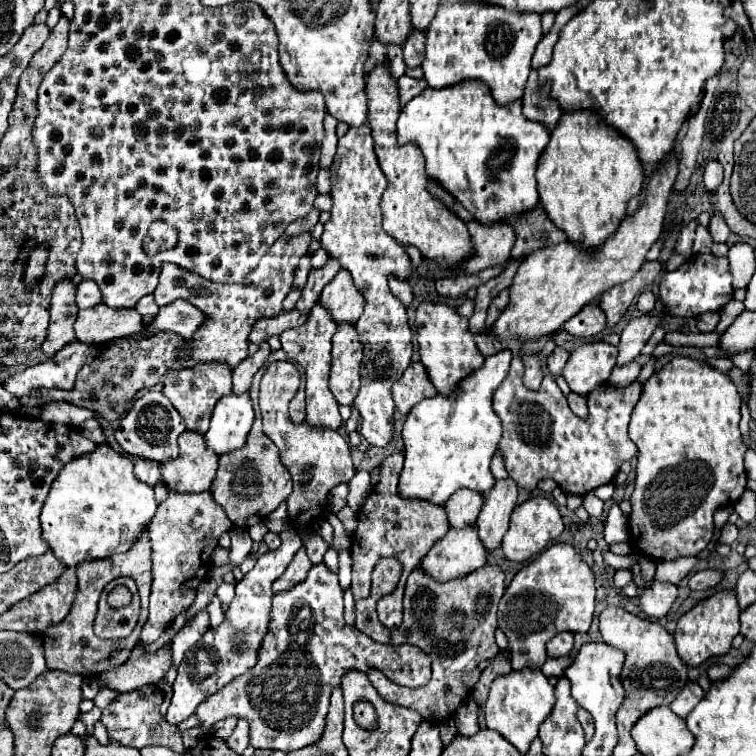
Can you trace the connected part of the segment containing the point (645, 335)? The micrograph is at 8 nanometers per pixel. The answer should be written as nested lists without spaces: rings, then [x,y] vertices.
[[[640,316],[632,322],[626,324],[626,328],[620,334],[620,346],[618,346],[618,366],[632,362],[652,336],[654,328],[658,326],[660,318],[658,316]]]

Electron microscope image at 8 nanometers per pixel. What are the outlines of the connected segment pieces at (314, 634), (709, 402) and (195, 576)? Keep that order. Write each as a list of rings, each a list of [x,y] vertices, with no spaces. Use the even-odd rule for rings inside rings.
[[[324,564],[312,566],[304,584],[276,594],[272,602],[270,628],[258,652],[258,664],[204,700],[196,710],[200,728],[208,732],[220,718],[236,716],[250,722],[250,744],[254,748],[292,752],[320,740],[332,690],[340,686],[348,670],[368,672],[372,668],[400,686],[418,688],[430,680],[430,656],[416,646],[386,646],[344,624],[342,588],[338,576]]]
[[[674,358],[672,362],[668,362],[660,372],[654,372],[650,376],[650,380],[644,384],[644,392],[632,412],[632,420],[630,420],[630,438],[632,442],[638,446],[638,464],[636,464],[636,482],[634,482],[634,492],[630,496],[630,504],[632,504],[632,512],[630,512],[630,546],[634,550],[638,550],[640,554],[652,558],[652,560],[676,560],[680,556],[696,556],[698,552],[702,552],[708,542],[714,536],[714,512],[722,506],[732,506],[734,502],[740,500],[742,492],[746,490],[746,470],[744,470],[744,452],[746,446],[742,444],[742,436],[738,430],[738,422],[740,422],[740,404],[742,404],[742,396],[738,394],[736,386],[732,384],[732,380],[722,374],[716,368],[710,368],[702,362],[694,362],[690,358]]]
[[[170,492],[168,498],[158,506],[152,524],[148,526],[152,546],[152,592],[150,592],[150,614],[142,628],[140,642],[154,642],[180,612],[192,606],[198,584],[212,570],[210,554],[218,546],[218,538],[232,528],[224,510],[214,504],[210,492],[196,496],[176,496]]]

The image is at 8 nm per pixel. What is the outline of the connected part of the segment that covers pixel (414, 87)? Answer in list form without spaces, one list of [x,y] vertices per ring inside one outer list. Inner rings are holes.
[[[402,76],[402,78],[398,78],[396,84],[398,84],[400,106],[406,106],[416,94],[420,94],[420,92],[426,88],[424,80],[414,80],[414,78],[410,78],[410,76]]]

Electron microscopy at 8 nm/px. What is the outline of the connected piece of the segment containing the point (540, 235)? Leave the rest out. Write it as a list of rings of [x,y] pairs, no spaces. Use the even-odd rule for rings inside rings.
[[[542,208],[532,210],[532,214],[522,214],[522,216],[512,218],[510,226],[516,232],[516,244],[510,252],[510,260],[526,258],[534,250],[554,246],[566,240],[566,234],[548,220]]]

